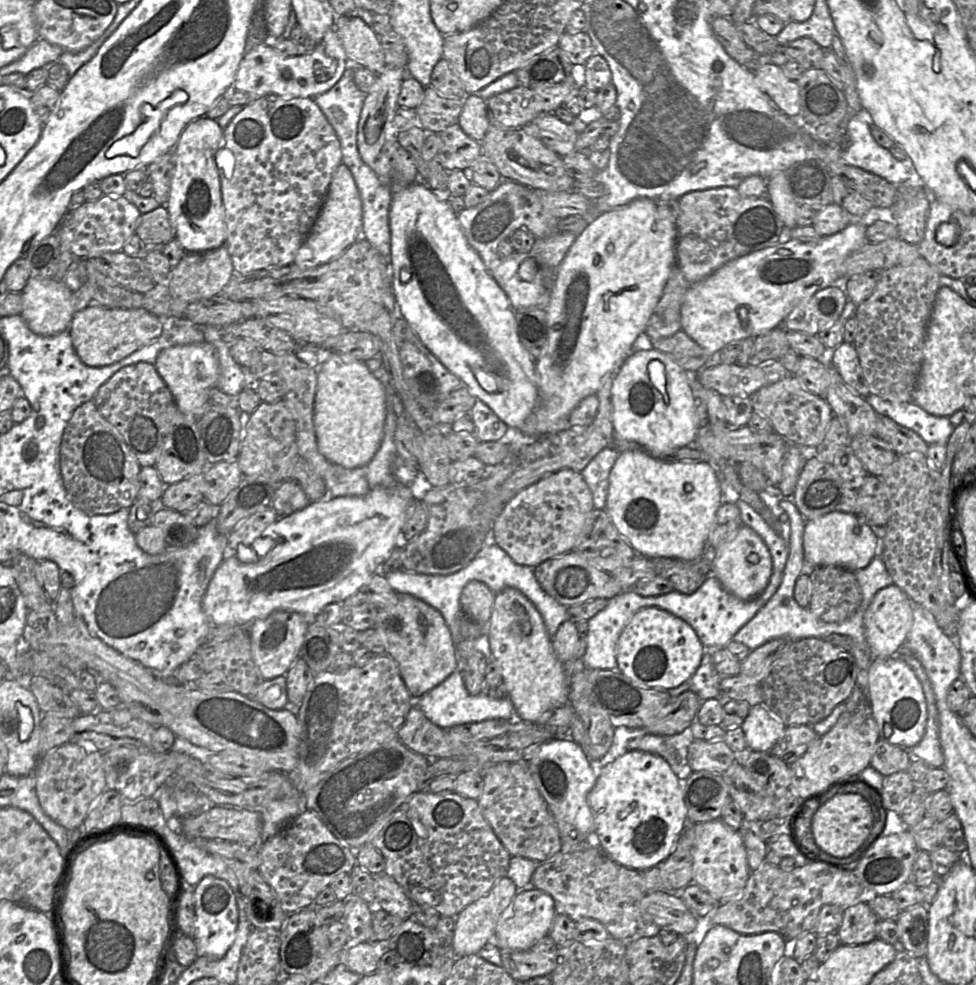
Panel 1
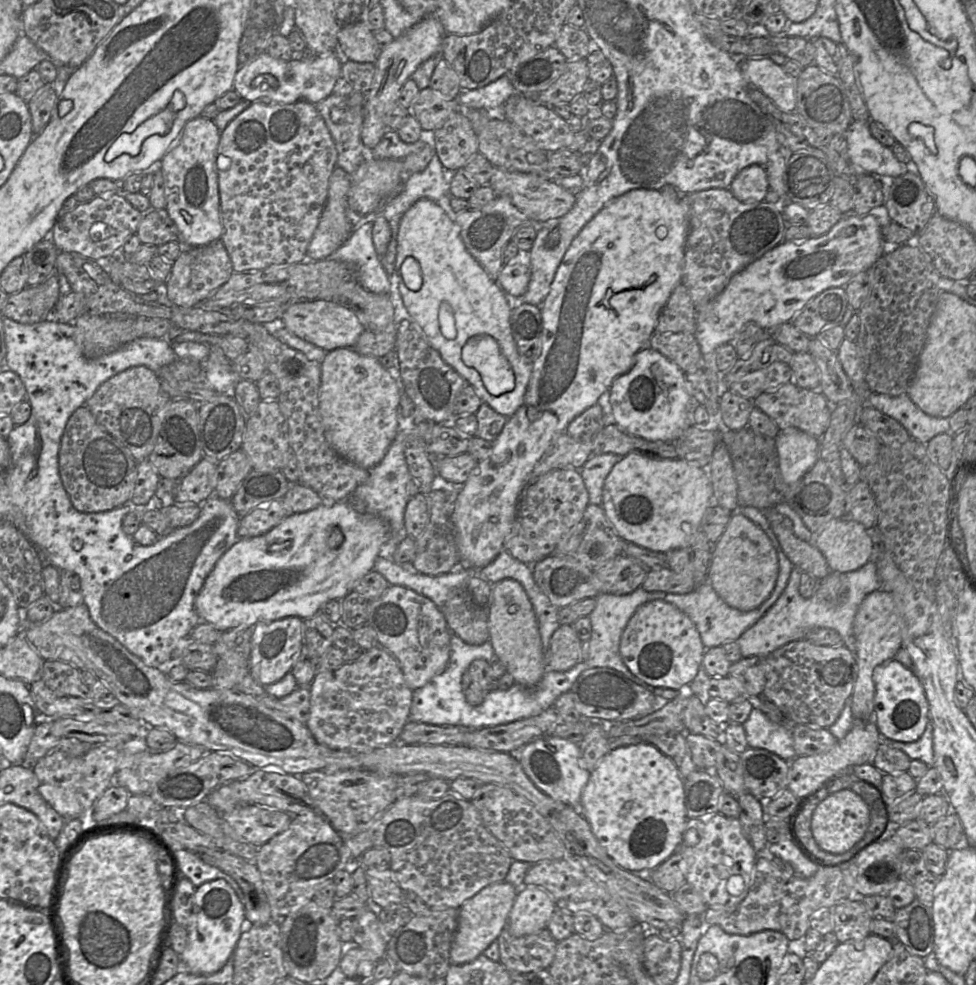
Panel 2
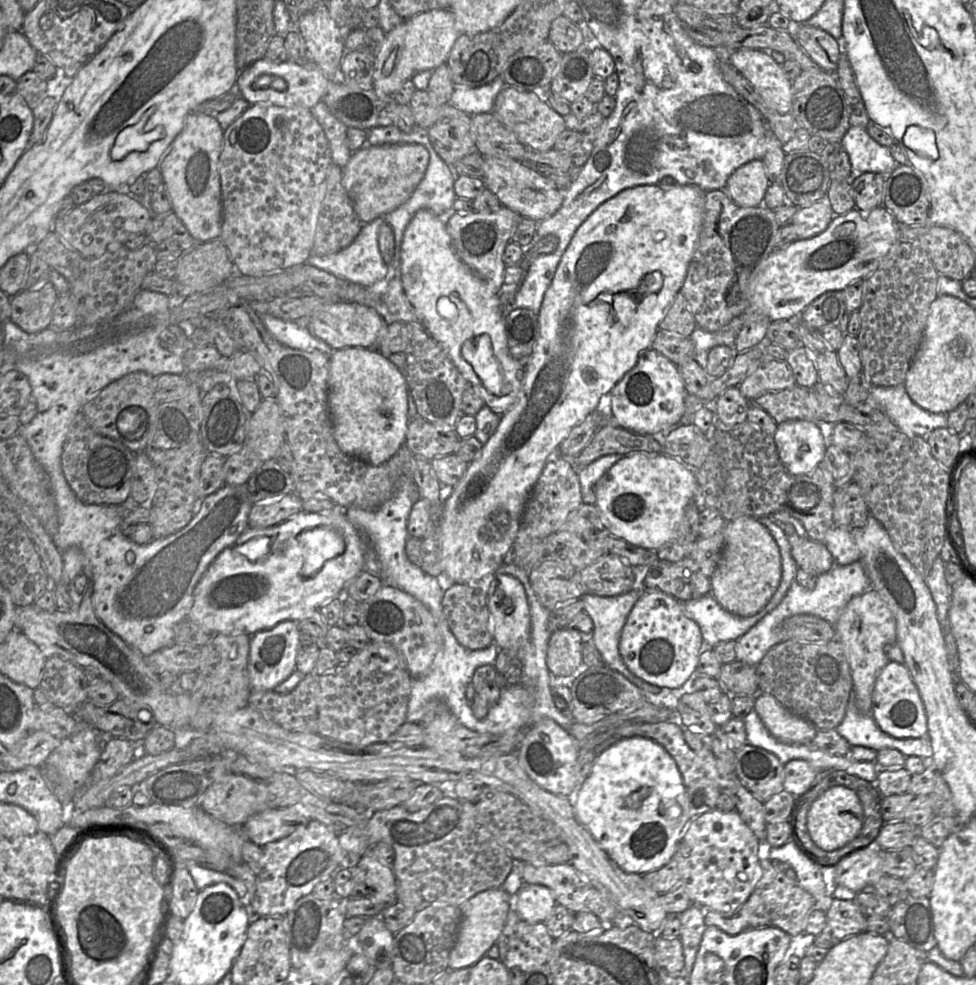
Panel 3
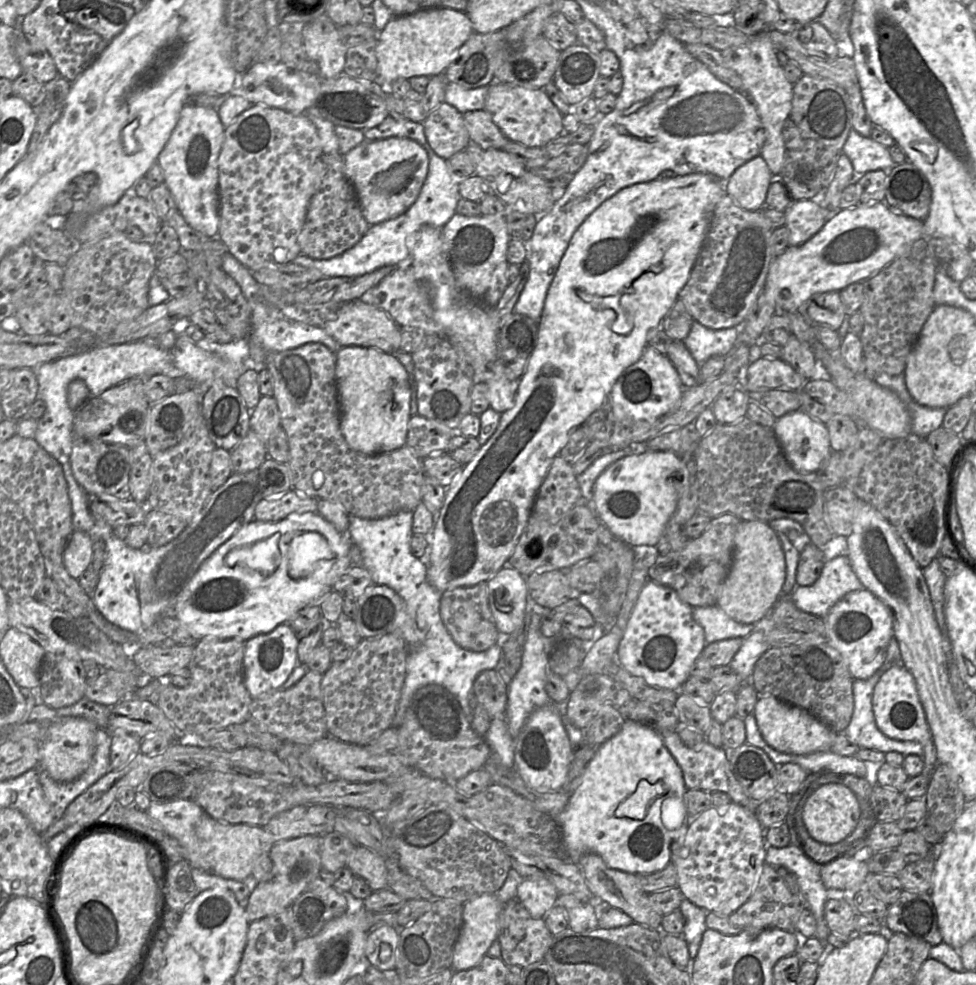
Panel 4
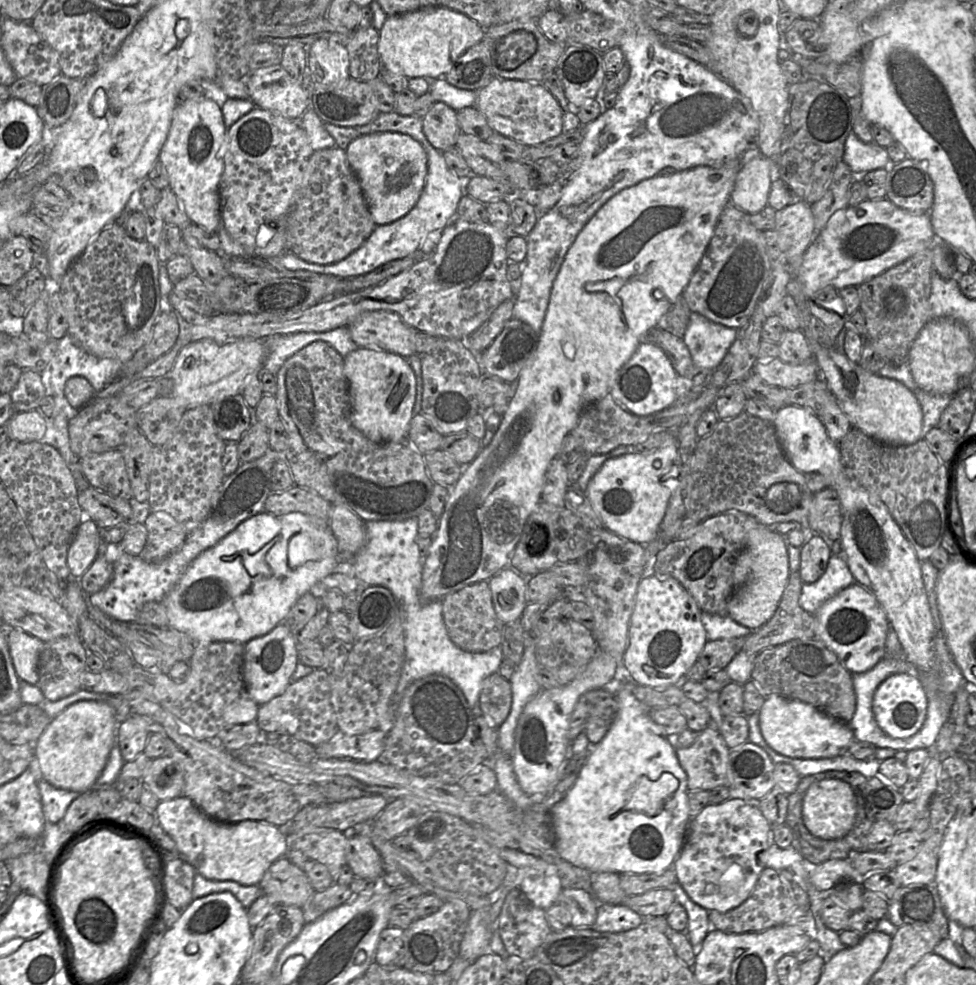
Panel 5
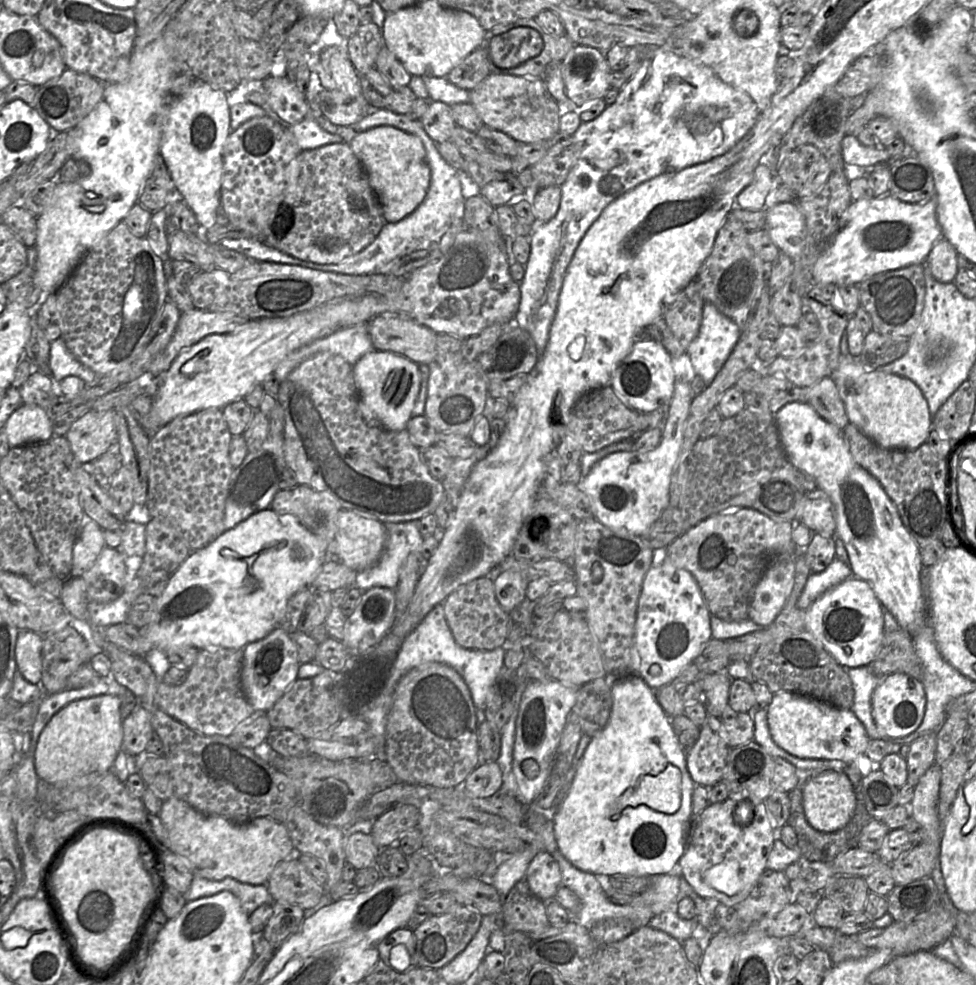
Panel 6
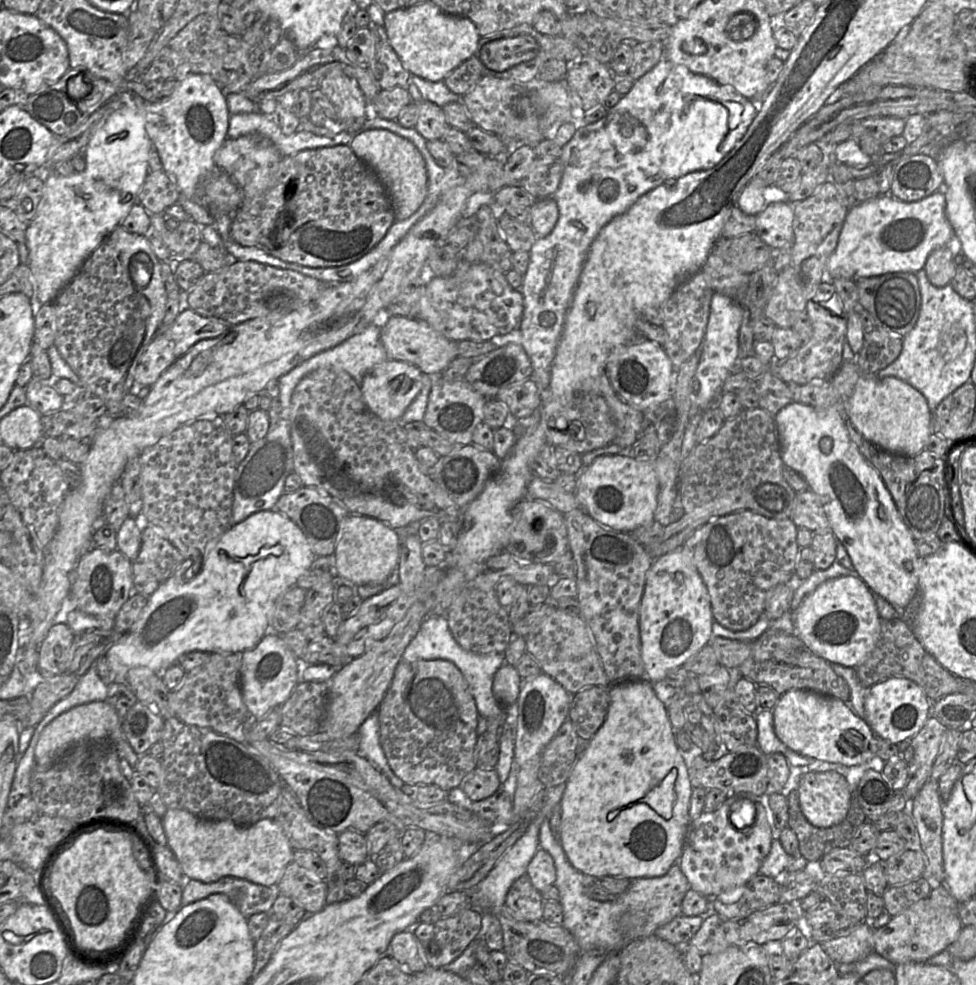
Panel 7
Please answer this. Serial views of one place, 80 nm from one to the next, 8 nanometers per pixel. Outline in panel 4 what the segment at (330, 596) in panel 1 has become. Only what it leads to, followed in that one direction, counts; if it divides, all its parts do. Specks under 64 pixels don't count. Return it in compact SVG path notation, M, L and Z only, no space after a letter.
M317 512L292 513L278 522L253 520L241 527L229 540L221 545L201 564L184 590L178 596L174 607L174 616L187 627L196 642L207 637L247 641L254 636L267 634L278 625L289 622L293 615L302 607L309 603L318 603L319 599L322 599L332 590L334 582L351 566L351 544L352 542L346 533L337 531L330 522Z

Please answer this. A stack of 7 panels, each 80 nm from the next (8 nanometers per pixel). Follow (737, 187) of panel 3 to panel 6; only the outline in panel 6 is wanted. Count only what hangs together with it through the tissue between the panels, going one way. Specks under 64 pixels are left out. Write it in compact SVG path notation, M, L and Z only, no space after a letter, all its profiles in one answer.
M760 163L754 171L752 181L737 196L735 207L752 212L764 209L766 197L771 189L773 175L767 163Z

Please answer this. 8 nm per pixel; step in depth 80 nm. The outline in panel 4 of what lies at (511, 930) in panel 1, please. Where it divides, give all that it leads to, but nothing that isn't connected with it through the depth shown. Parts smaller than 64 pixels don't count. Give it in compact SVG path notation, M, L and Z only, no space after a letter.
M522 879L516 898L534 918L544 918L557 905L559 893L547 879Z

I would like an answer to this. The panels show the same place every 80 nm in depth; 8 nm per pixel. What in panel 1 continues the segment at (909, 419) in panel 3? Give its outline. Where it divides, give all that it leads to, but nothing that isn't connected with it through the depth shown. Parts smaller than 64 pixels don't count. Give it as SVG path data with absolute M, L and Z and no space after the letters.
M873 394L865 401L876 413L912 430L928 445L946 445L955 429L948 417L931 415L914 402L892 403Z

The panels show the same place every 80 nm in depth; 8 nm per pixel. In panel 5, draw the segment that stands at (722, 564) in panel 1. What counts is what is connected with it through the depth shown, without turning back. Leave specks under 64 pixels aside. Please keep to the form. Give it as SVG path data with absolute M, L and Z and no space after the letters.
M763 524L750 530L737 558L734 575L740 587L728 602L727 614L737 623L757 630L774 615L790 577L788 551L783 536L773 527Z

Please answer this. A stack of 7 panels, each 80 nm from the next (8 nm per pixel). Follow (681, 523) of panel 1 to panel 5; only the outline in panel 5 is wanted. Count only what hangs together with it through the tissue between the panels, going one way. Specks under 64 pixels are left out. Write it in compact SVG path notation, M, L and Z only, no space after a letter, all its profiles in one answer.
M669 435L665 442L651 453L636 452L606 460L589 481L586 494L608 530L646 546L658 537L660 525L673 494L674 480L678 481L680 478L681 473L678 470L680 464L682 462L677 437Z

